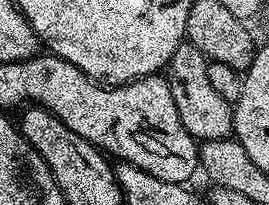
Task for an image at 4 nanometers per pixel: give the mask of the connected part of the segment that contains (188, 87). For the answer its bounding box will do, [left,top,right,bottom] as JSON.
[165,40,235,143]

